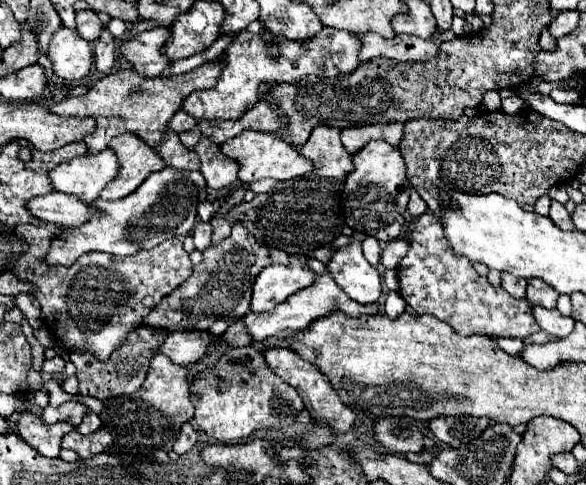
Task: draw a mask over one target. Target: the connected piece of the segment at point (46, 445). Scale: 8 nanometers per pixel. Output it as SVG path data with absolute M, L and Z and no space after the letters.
M23 414L17 422L17 432L19 436L37 452L41 452L41 456L47 458L57 458L59 450L61 450L61 438L63 434L71 432L73 426L65 424L65 422L57 422L53 426L45 426L41 422L39 416L33 414Z

